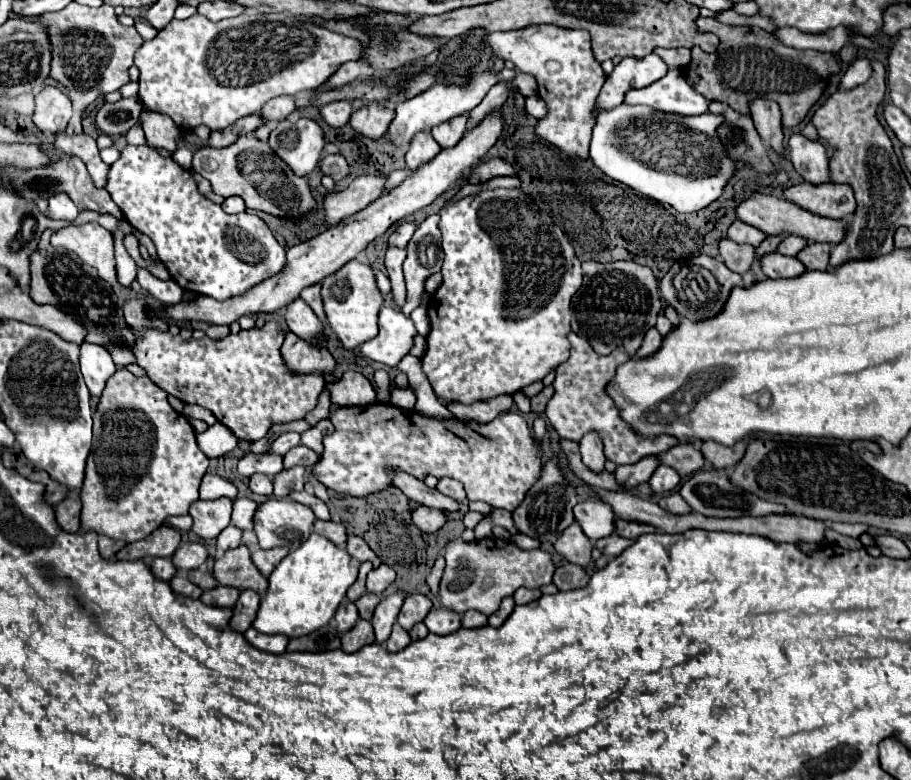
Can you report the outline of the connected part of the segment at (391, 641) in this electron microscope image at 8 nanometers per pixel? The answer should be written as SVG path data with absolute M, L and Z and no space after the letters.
M396 623L394 629L392 629L392 635L390 635L388 641L386 641L388 651L400 651L400 649L404 649L408 643L410 643L410 635L408 635L408 631L404 631L404 629Z

